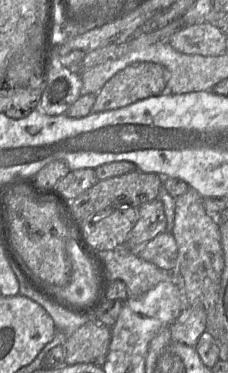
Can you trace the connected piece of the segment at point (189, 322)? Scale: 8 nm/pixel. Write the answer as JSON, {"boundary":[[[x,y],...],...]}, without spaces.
{"boundary":[[[203,307],[184,309],[180,316],[169,326],[174,341],[195,347],[206,329],[206,312]]]}

